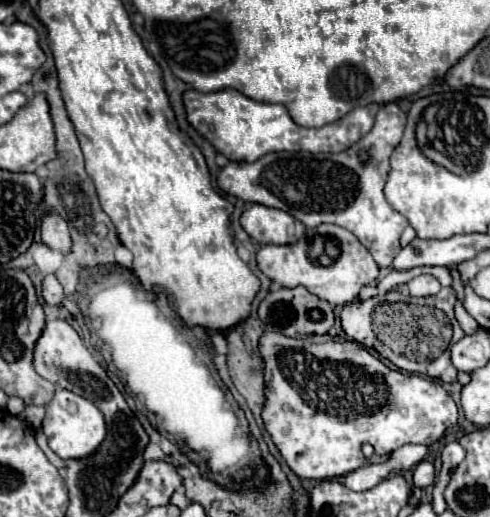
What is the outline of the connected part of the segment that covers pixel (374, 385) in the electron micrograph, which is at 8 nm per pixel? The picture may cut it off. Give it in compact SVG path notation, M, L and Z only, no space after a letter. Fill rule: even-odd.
M264 333L260 337L260 353L266 365L264 379L268 399L262 419L284 461L302 479L332 479L362 467L366 463L362 445L366 443L374 447L378 457L406 443L432 445L458 421L458 407L438 381L392 371L356 341L316 343L312 337L298 339L280 333Z

